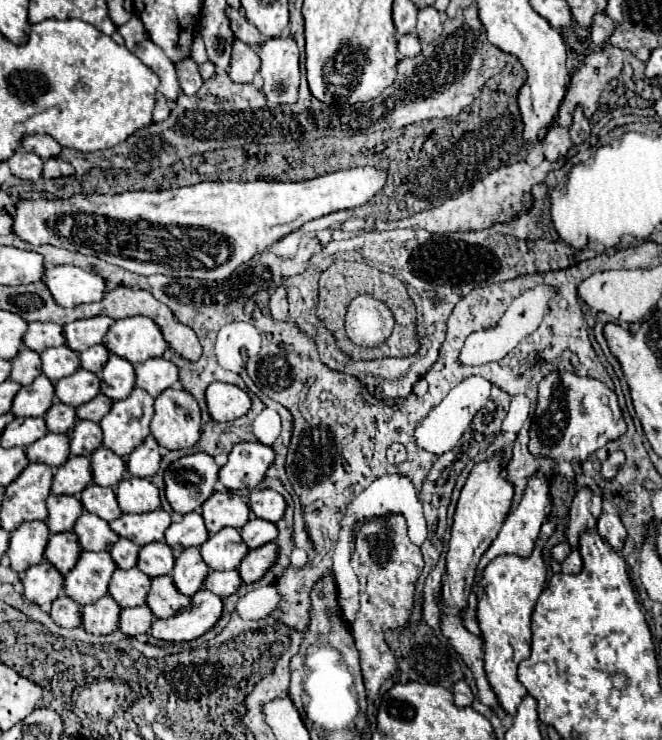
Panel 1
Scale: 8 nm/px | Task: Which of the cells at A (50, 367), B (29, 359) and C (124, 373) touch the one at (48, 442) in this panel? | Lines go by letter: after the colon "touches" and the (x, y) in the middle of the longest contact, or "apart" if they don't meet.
A: apart
B: apart
C: apart

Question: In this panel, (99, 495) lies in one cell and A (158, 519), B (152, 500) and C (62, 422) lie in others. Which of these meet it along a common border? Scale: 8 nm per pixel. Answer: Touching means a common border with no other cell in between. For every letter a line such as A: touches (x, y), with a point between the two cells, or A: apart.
A: touches (116, 518)
B: touches (117, 501)
C: apart

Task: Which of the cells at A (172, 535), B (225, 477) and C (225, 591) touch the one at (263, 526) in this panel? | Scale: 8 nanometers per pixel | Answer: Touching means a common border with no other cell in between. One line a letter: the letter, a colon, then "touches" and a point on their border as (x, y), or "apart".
A: apart
B: apart
C: apart

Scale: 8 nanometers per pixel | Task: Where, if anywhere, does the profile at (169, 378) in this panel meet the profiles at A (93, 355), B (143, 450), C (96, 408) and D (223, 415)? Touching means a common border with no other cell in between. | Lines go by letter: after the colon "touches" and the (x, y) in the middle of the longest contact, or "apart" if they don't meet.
A: apart
B: apart
C: apart
D: apart

